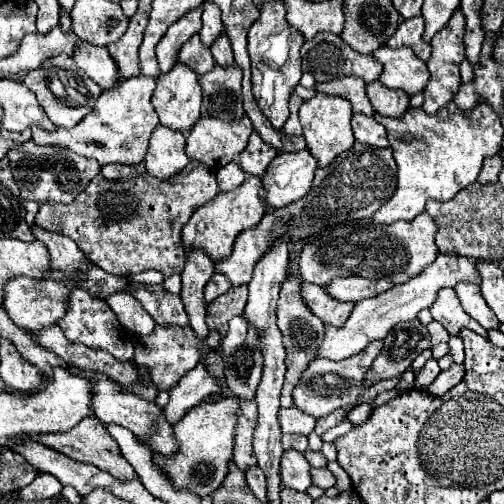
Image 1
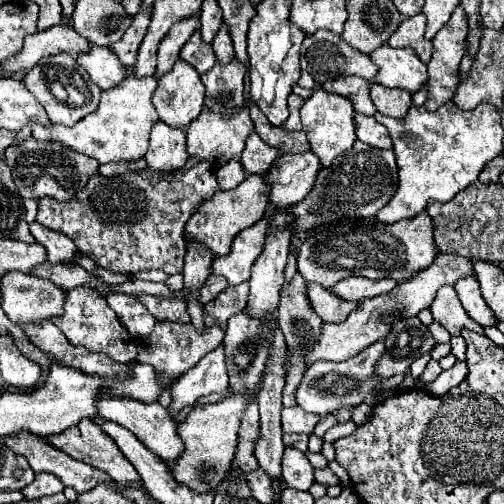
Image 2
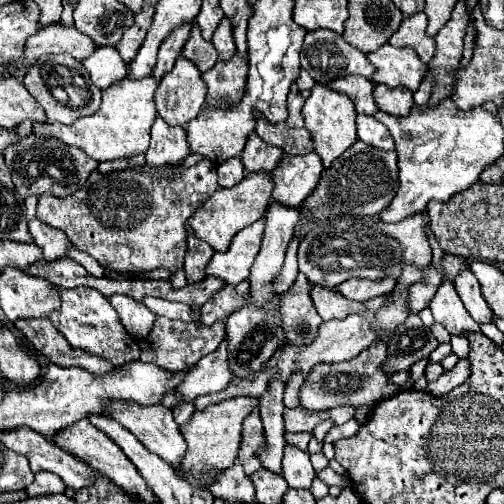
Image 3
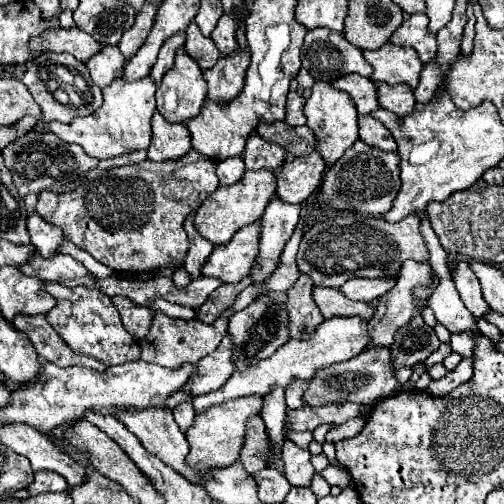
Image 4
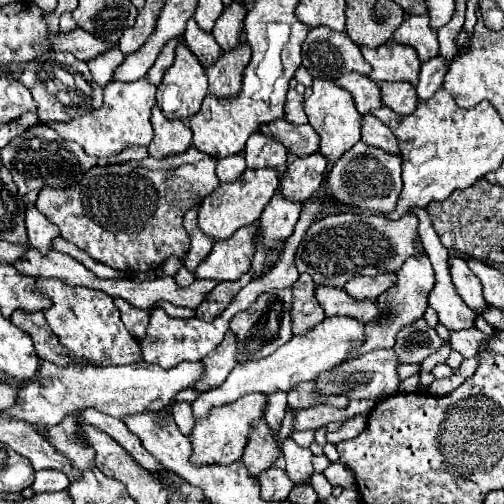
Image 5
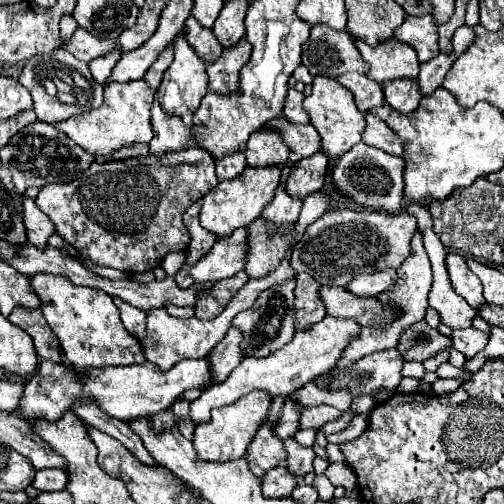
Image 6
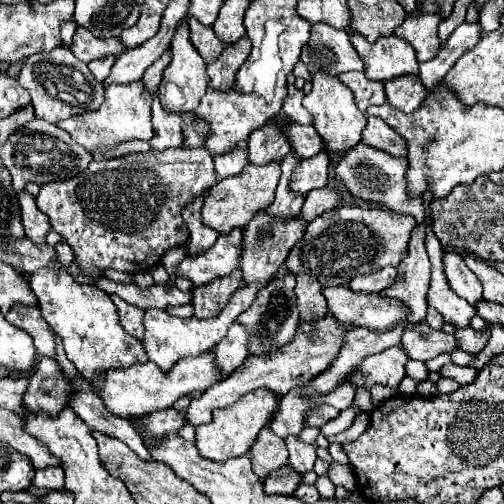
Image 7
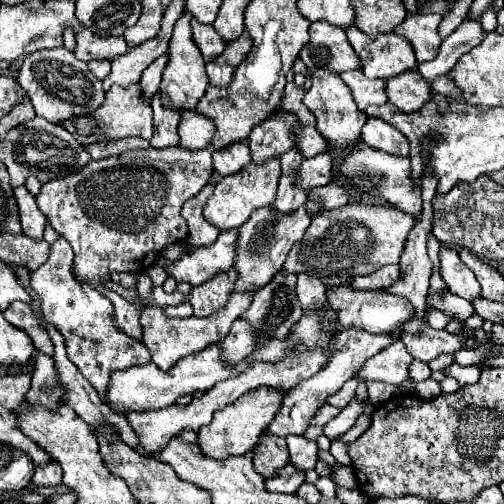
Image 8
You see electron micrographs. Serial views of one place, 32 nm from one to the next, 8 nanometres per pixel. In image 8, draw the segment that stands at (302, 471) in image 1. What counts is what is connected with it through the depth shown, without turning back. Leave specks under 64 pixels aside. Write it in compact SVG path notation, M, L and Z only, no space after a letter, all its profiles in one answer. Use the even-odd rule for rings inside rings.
M288 436L286 438L290 450L290 462L300 470L312 470L318 460L318 446L302 436Z

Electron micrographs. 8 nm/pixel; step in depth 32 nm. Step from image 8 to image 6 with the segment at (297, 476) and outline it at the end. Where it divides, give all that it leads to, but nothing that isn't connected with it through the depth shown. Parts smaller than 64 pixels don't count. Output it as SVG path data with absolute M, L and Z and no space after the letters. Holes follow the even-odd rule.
M276 466L270 472L266 472L260 478L260 482L262 494L266 498L288 498L296 486L296 480L292 480L292 476L288 476L288 470L282 466Z

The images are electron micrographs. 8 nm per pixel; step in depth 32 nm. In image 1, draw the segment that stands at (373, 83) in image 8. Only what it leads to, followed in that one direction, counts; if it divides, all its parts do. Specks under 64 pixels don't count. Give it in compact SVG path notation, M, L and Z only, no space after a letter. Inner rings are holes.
M348 76L348 78L336 78L332 82L320 82L318 86L318 92L322 94L328 94L328 96L340 96L340 98L346 98L354 112L360 112L360 114L374 114L372 112L372 104L368 104L368 96L364 92L366 84L364 80L356 78L356 76Z

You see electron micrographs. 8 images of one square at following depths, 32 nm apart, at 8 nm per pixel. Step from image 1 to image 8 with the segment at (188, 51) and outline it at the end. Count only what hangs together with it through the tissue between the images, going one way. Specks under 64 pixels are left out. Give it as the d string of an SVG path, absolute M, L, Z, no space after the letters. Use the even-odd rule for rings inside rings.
M196 18L190 20L190 26L192 26L192 40L200 48L204 62L212 62L216 56L220 56L226 44L220 40L220 36L216 36L216 30L212 26L200 24Z

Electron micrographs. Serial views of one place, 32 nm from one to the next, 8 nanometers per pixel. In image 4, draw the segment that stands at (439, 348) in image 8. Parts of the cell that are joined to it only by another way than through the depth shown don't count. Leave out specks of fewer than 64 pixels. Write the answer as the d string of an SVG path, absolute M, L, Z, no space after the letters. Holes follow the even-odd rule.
M418 314L412 316L412 320L394 334L394 344L390 346L394 370L424 362L438 346L440 340L436 338L434 330L426 326Z

